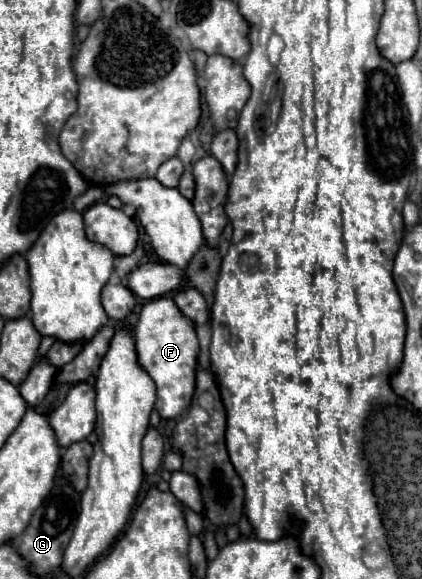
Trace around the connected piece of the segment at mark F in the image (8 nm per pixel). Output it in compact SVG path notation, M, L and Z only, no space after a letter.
M155 298L149 300L135 324L135 350L139 356L139 364L147 370L147 374L157 384L157 402L161 418L177 418L191 404L195 392L195 376L197 376L197 356L199 342L195 334L195 324L177 308L173 298Z

